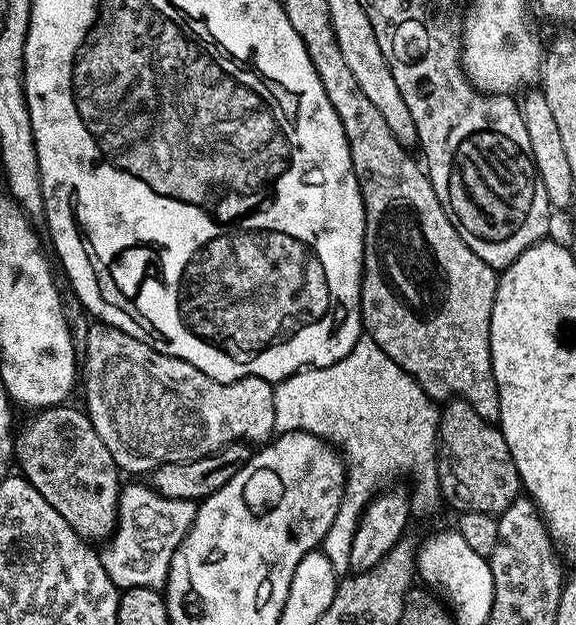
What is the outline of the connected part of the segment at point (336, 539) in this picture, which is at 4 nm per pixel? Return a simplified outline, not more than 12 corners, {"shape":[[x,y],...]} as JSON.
{"shape":[[363,335],[274,385],[275,430],[324,439],[346,486],[320,552],[351,572],[393,477],[440,502],[440,409]]}

